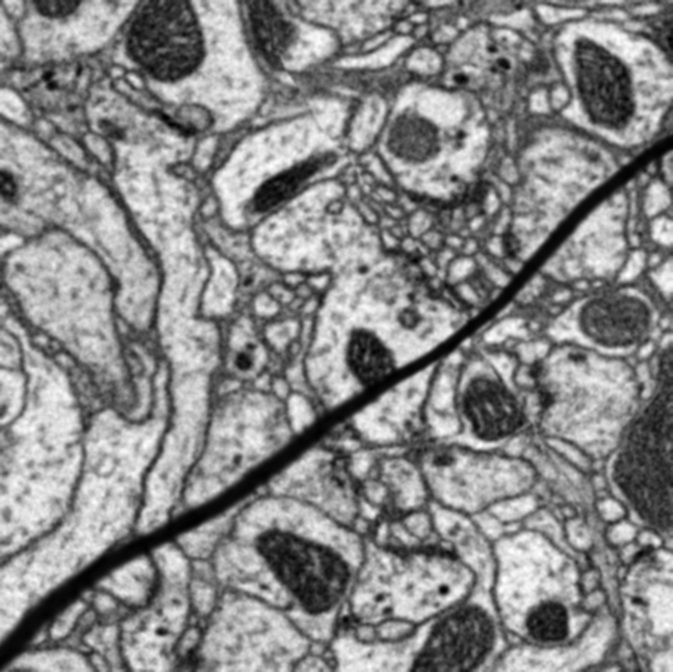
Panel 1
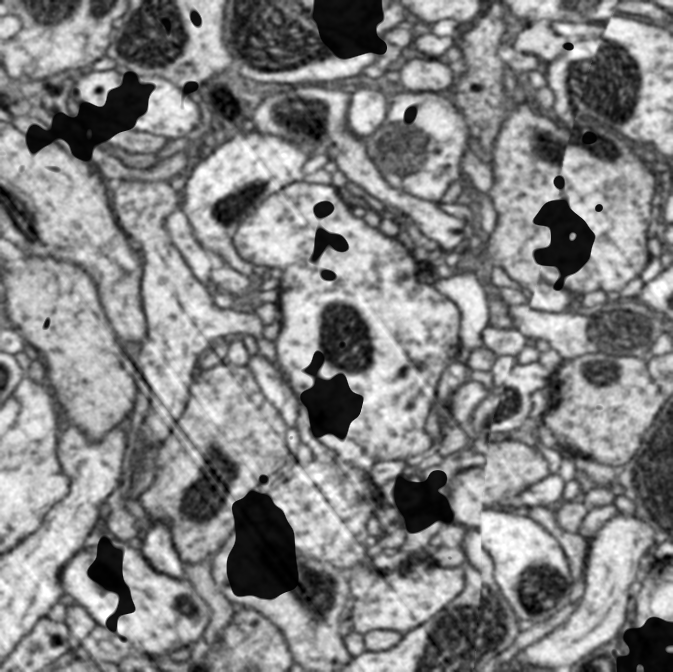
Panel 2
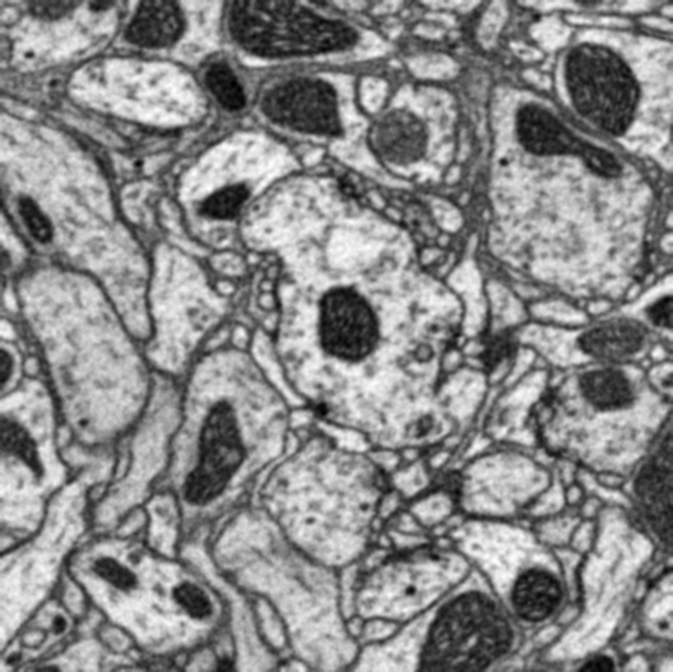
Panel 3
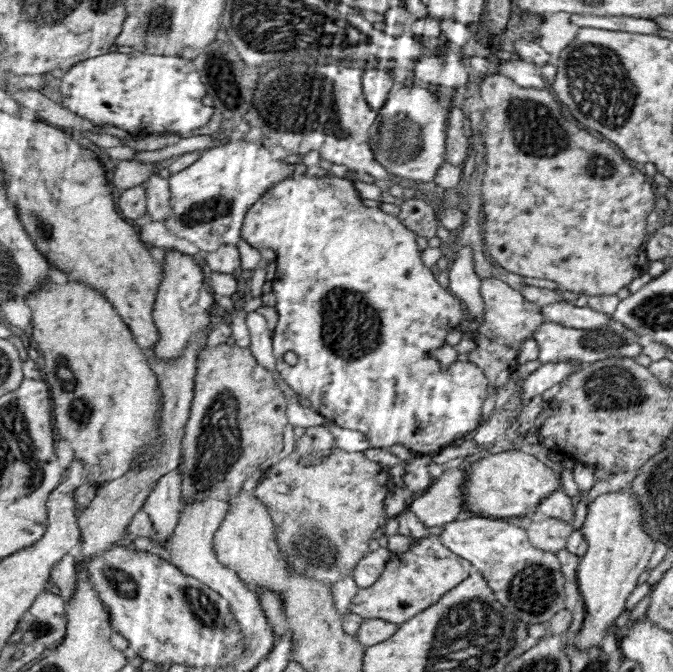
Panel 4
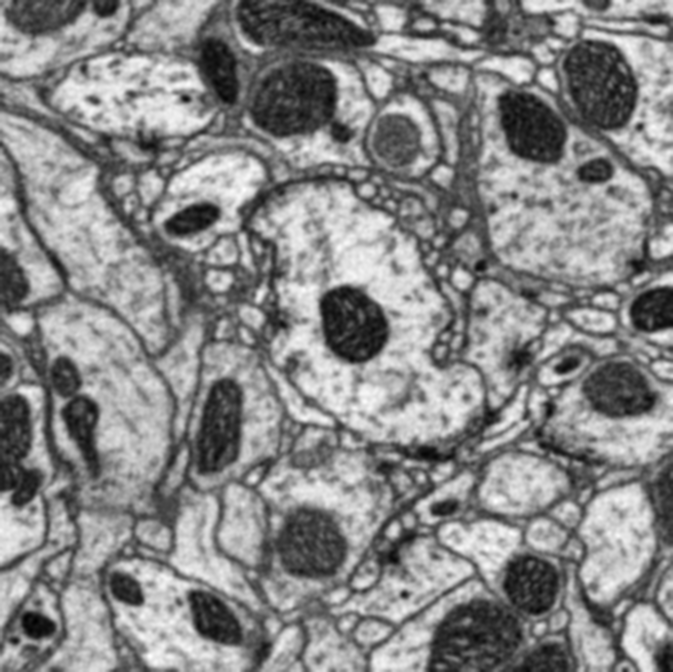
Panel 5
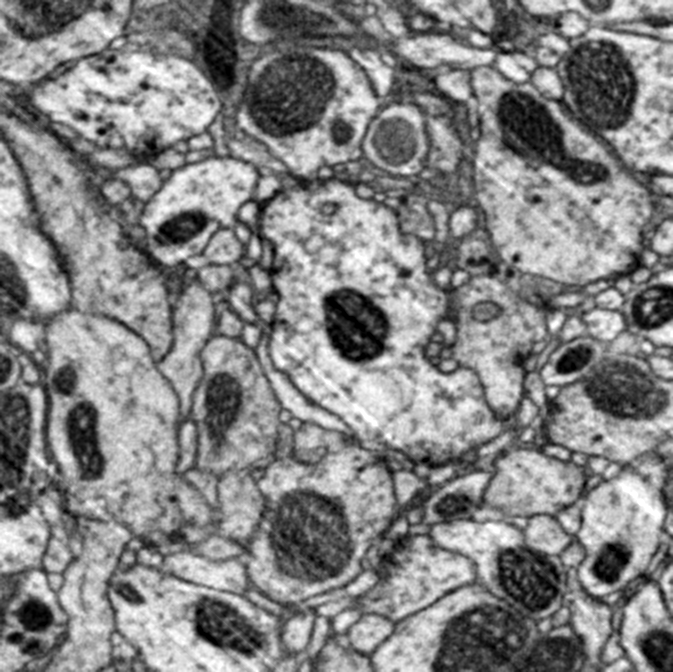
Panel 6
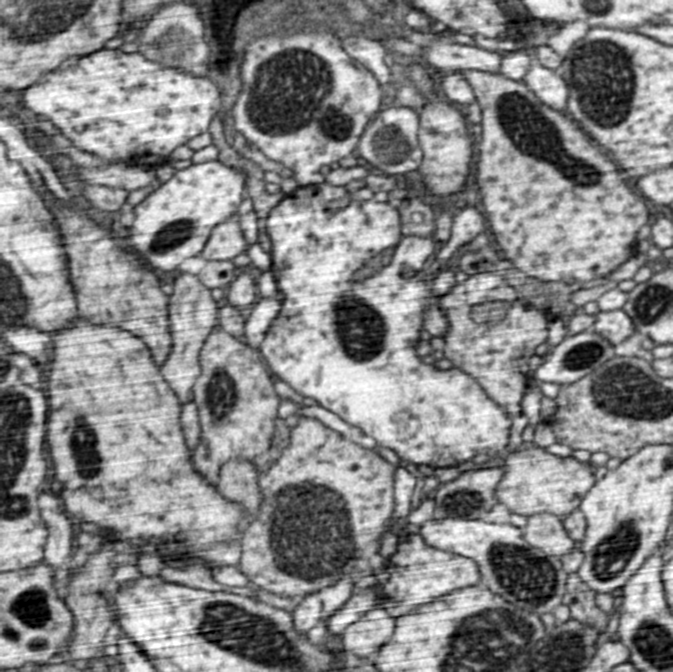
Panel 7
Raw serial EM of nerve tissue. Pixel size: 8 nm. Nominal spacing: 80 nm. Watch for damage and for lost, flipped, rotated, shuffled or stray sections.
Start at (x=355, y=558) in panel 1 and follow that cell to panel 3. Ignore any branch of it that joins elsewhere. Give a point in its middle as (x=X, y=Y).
(x=252, y=549)

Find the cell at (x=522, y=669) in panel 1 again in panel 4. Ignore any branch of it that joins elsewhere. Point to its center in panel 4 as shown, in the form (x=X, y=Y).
(x=618, y=550)

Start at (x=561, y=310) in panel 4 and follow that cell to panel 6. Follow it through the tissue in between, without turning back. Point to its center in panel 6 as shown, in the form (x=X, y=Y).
(x=604, y=325)

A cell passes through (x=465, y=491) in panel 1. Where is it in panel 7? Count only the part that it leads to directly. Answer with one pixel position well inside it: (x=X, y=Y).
(x=536, y=482)

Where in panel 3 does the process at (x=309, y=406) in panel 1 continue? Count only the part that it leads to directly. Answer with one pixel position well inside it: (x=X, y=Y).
(x=262, y=349)

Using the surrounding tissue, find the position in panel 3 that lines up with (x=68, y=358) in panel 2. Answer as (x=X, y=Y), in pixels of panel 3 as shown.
(x=70, y=347)

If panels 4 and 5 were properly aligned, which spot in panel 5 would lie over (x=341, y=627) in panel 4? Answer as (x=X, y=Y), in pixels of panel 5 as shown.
(x=341, y=627)

